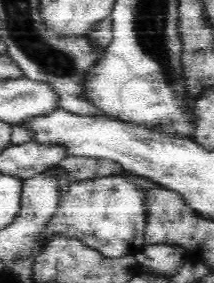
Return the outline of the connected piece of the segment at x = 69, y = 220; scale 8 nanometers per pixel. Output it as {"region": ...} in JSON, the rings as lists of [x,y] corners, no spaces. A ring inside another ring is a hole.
{"region":[[[127,170],[114,173],[113,176],[94,177],[93,180],[73,181],[69,184],[66,196],[61,198],[54,216],[50,218],[49,225],[42,230],[35,241],[34,252],[37,254],[49,244],[49,240],[56,236],[66,236],[79,240],[88,248],[101,252],[102,256],[117,259],[123,256],[134,255],[137,249],[143,248],[144,230],[149,220],[148,190],[140,188],[139,177]]]}

